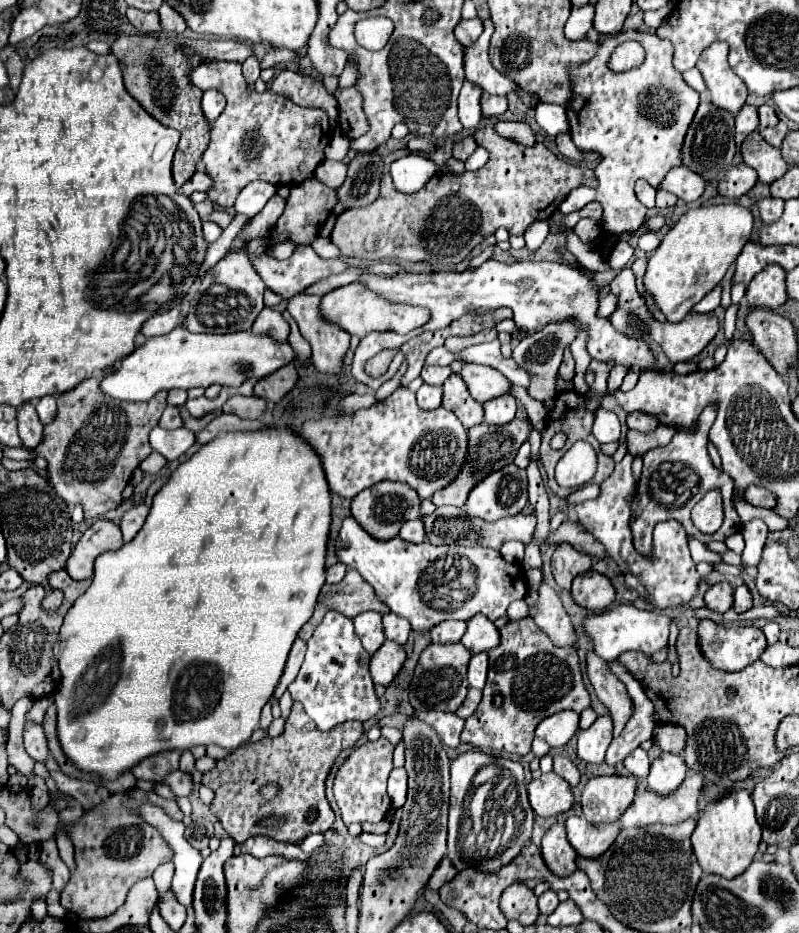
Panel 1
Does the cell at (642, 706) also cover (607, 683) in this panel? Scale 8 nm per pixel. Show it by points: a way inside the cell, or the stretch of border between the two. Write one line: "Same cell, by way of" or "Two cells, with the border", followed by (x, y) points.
Two cells, with the border (609, 663), (611, 671), (614, 671), (614, 674), (626, 685), (628, 696), (633, 702), (633, 712), (626, 727), (618, 738), (613, 738)

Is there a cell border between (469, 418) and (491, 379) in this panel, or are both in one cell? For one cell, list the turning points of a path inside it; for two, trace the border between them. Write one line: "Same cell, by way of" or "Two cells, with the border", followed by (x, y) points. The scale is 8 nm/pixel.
Two cells, with the border (459, 373), (461, 379), (468, 387), (470, 396), (476, 402), (483, 405)

